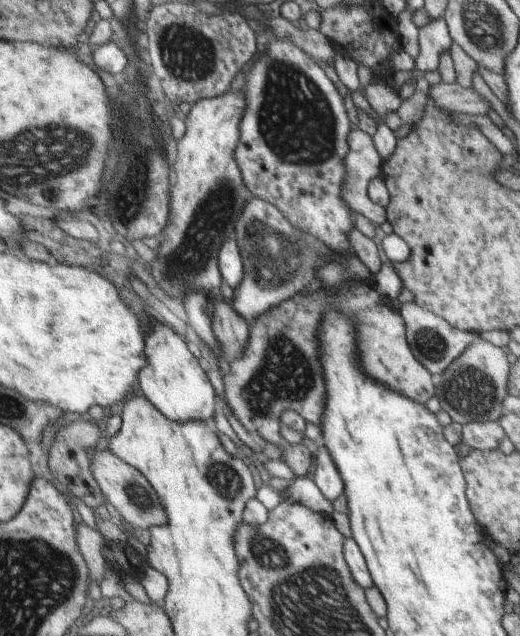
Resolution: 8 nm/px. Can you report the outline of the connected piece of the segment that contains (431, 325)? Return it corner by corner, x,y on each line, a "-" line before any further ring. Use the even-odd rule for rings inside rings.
414,302
401,304
400,308
410,353
430,375
440,375
468,345
479,341
477,334
451,327
442,317
421,309
421,306

